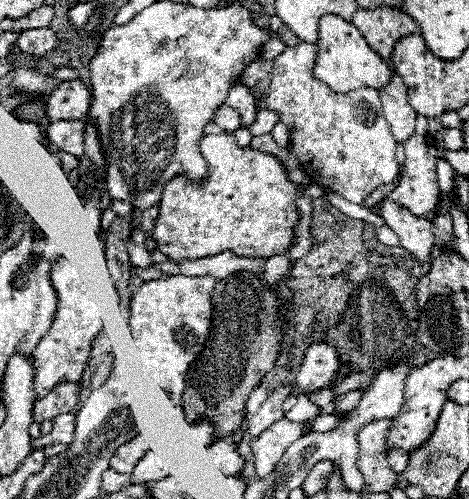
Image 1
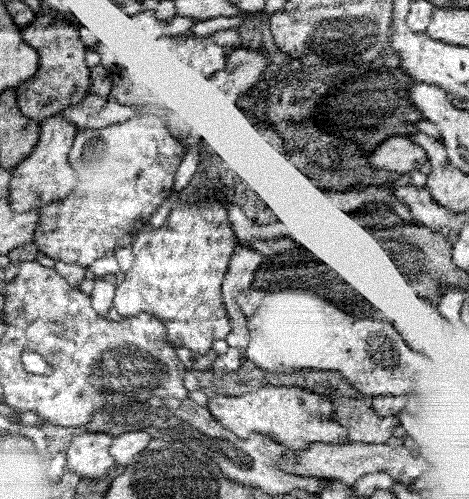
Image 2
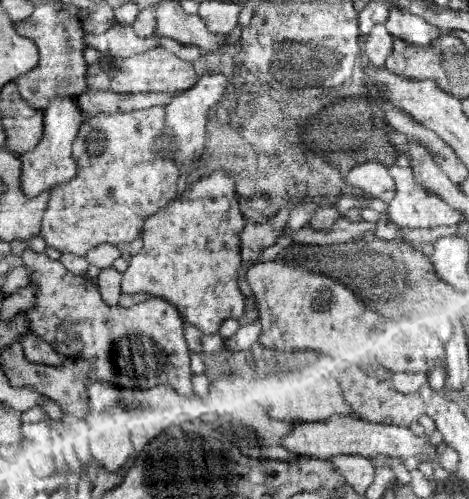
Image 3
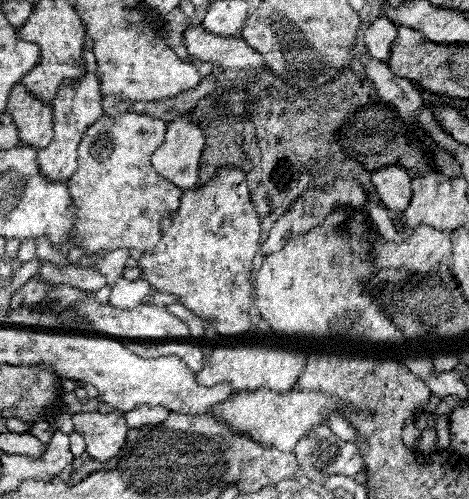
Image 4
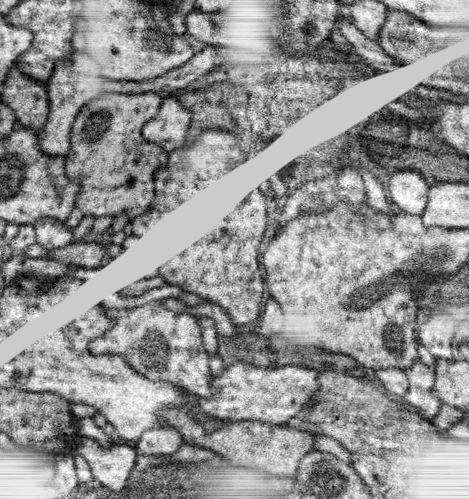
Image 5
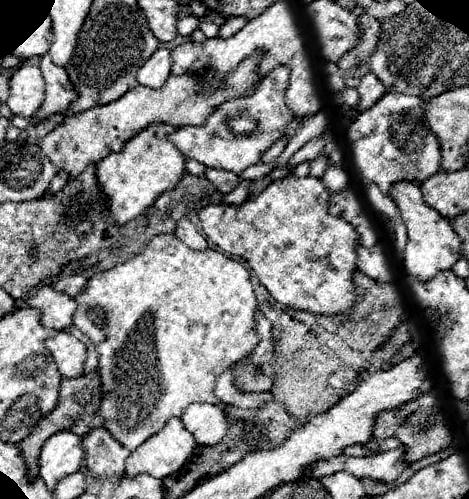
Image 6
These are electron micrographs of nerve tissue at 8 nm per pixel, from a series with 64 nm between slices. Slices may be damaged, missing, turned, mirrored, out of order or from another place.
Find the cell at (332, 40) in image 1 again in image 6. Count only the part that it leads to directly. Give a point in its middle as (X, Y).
(430, 247)

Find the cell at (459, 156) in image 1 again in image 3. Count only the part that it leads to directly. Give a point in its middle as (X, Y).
(145, 25)

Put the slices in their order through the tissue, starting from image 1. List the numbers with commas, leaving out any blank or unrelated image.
1, 2, 3, 4, 5, 6

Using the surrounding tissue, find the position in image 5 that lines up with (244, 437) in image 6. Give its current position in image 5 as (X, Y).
(399, 147)

